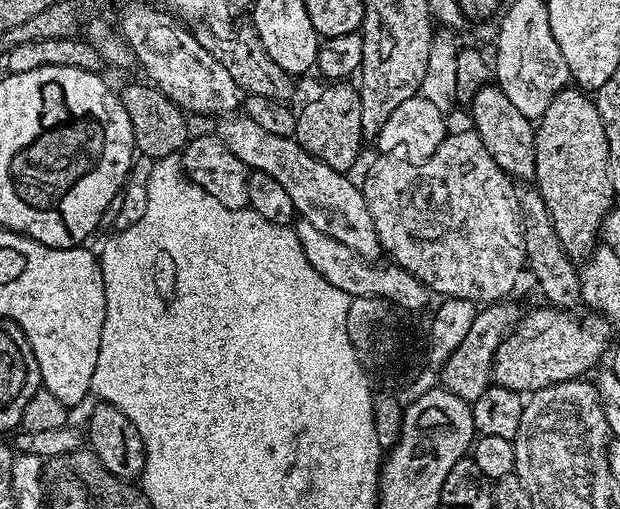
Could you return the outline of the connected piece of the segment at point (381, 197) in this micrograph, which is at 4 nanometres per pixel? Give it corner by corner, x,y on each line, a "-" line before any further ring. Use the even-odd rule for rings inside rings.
466,128
466,130
459,131
458,134
453,134
453,132
446,133
445,139
439,144
434,154
423,163
411,163
406,160
400,160
400,162
387,162
391,160
381,161
385,162
375,163
366,172
363,193
365,195
368,216
372,222
372,233
375,235
376,240
378,238
381,241
382,248
389,253
386,255
396,256
395,261
397,265
413,273
423,285
429,287
434,295
441,294
440,296
444,296
445,298
462,298
474,304
480,304
480,302
493,302
492,304
497,304
505,300
505,297
512,292
513,285
520,280
521,269
524,271
527,266
521,212
517,206
518,187
515,185
514,179
510,175
505,174
503,168
499,168
499,164
495,163
493,158
489,156
486,148
481,143
480,136
477,135
477,131
472,128
-
471,202
475,206
477,220
479,220
479,214
483,214
481,210
487,212
487,230
493,232
493,240
501,242
501,248
505,248
503,242
509,244
507,250
479,250
479,234
471,234
471,230
473,230
473,224
471,224
473,222
473,218
471,218

